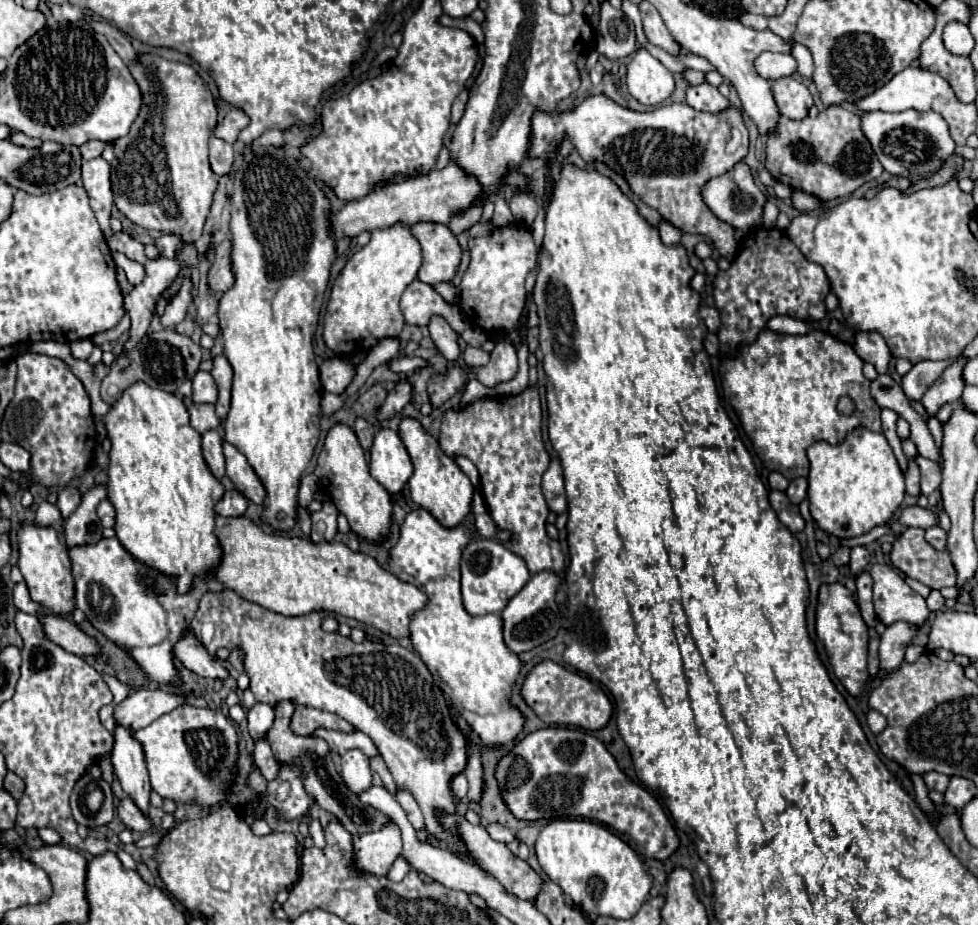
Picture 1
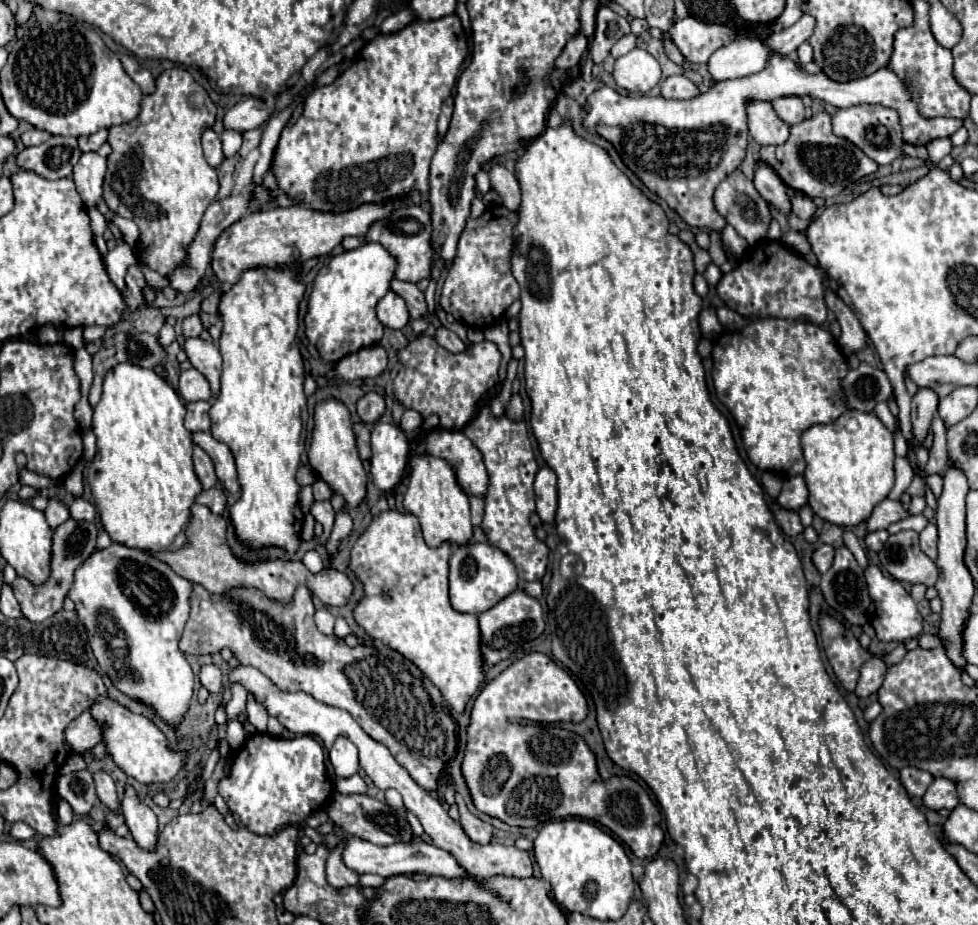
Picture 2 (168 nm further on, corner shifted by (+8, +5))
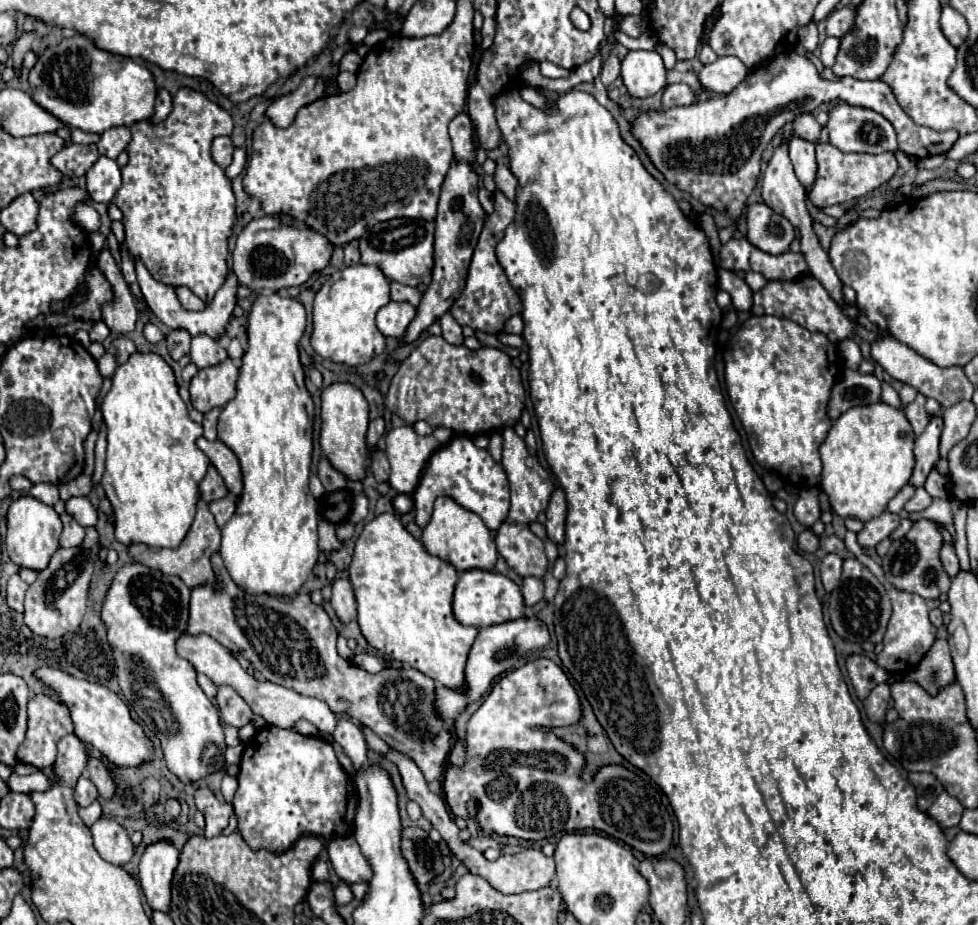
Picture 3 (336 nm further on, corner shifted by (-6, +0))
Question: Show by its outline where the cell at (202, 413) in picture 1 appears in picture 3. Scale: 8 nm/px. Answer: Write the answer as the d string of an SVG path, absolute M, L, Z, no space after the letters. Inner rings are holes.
M212 409L204 415L204 421L202 421L202 427L204 427L204 437L208 441L214 441L216 439L216 423L218 423L218 415L220 415L220 409Z

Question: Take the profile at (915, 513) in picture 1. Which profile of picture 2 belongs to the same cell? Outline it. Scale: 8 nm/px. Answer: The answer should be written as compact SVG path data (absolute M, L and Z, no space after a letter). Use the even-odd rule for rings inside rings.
M882 500L874 512L870 514L870 518L866 520L866 530L868 532L876 532L876 530L886 530L892 522L904 520L908 518L908 512L902 508L902 504L898 500Z

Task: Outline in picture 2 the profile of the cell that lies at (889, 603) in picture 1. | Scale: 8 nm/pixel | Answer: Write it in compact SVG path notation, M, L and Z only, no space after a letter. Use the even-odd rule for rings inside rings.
M872 564L864 570L864 576L866 576L870 598L872 598L870 624L876 630L876 638L880 642L904 642L904 640L920 636L920 632L922 632L922 616L916 610L916 602L906 592L902 582L894 580L892 576L884 574L878 566L872 566Z

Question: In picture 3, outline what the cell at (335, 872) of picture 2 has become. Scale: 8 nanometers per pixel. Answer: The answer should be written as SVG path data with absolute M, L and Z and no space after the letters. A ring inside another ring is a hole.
M342 879L338 881L338 887L336 887L336 891L334 891L334 897L336 897L336 903L338 903L338 905L346 905L346 903L350 903L350 901L354 899L350 885L348 885L346 881L342 881Z

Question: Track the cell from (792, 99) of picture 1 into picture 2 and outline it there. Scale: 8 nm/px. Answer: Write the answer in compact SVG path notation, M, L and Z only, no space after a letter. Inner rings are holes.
M788 96L788 98L778 98L772 102L774 112L778 114L778 118L782 122L786 122L788 126L800 124L804 120L804 104L800 98L796 96Z

